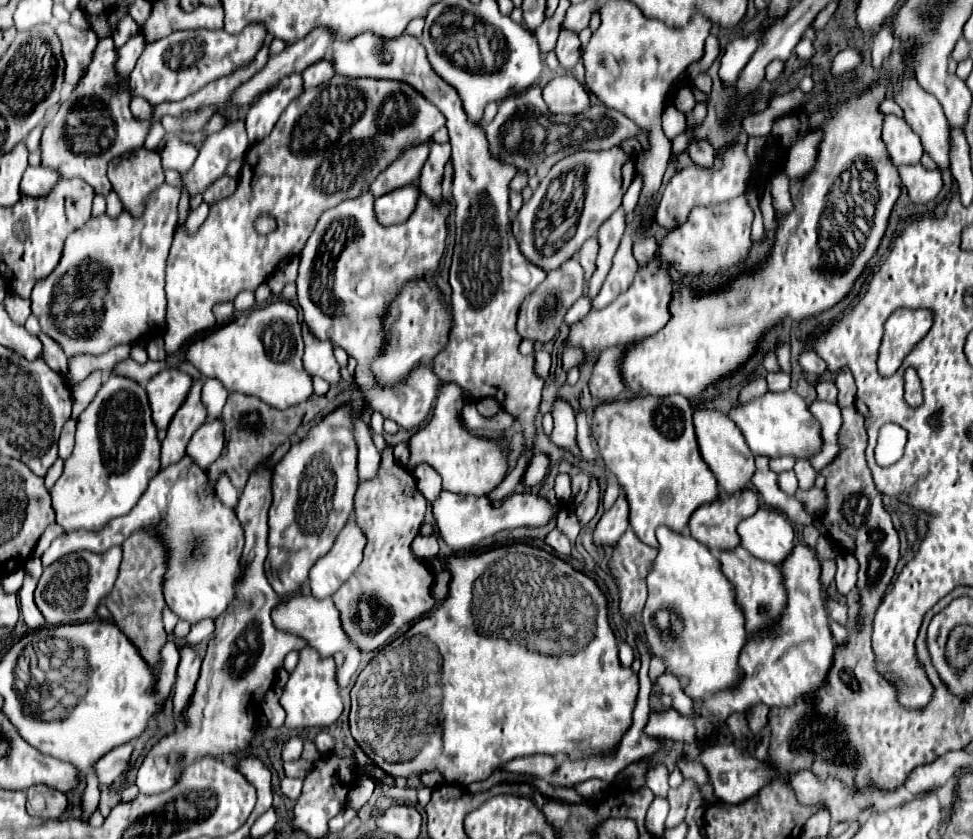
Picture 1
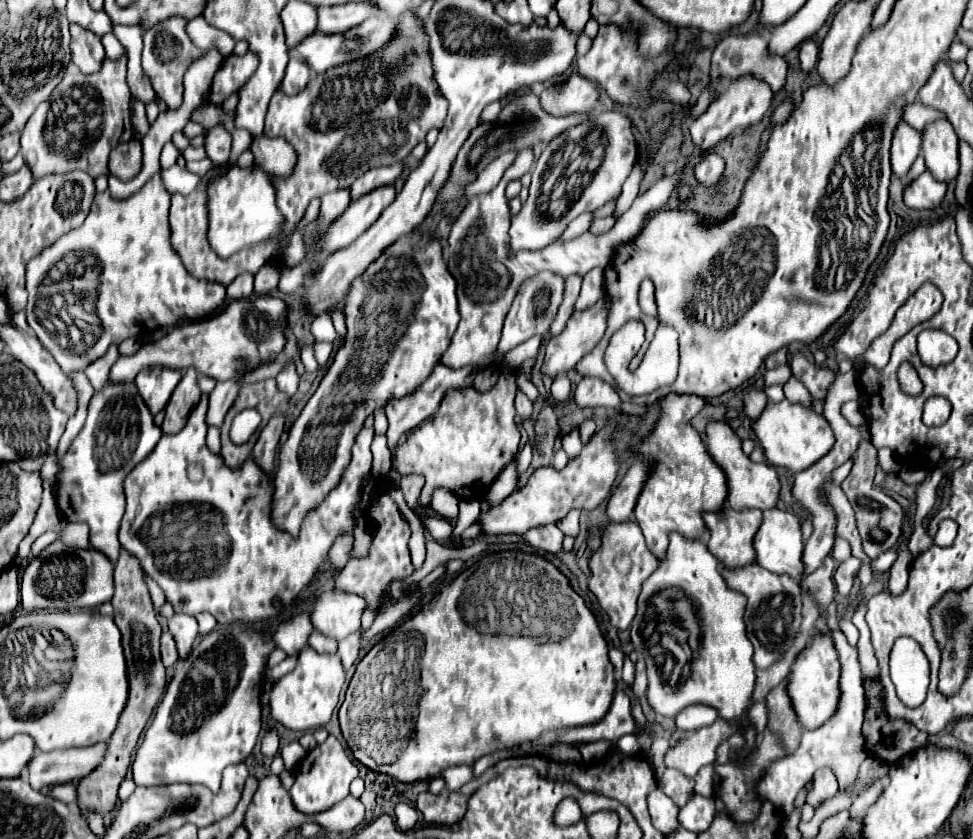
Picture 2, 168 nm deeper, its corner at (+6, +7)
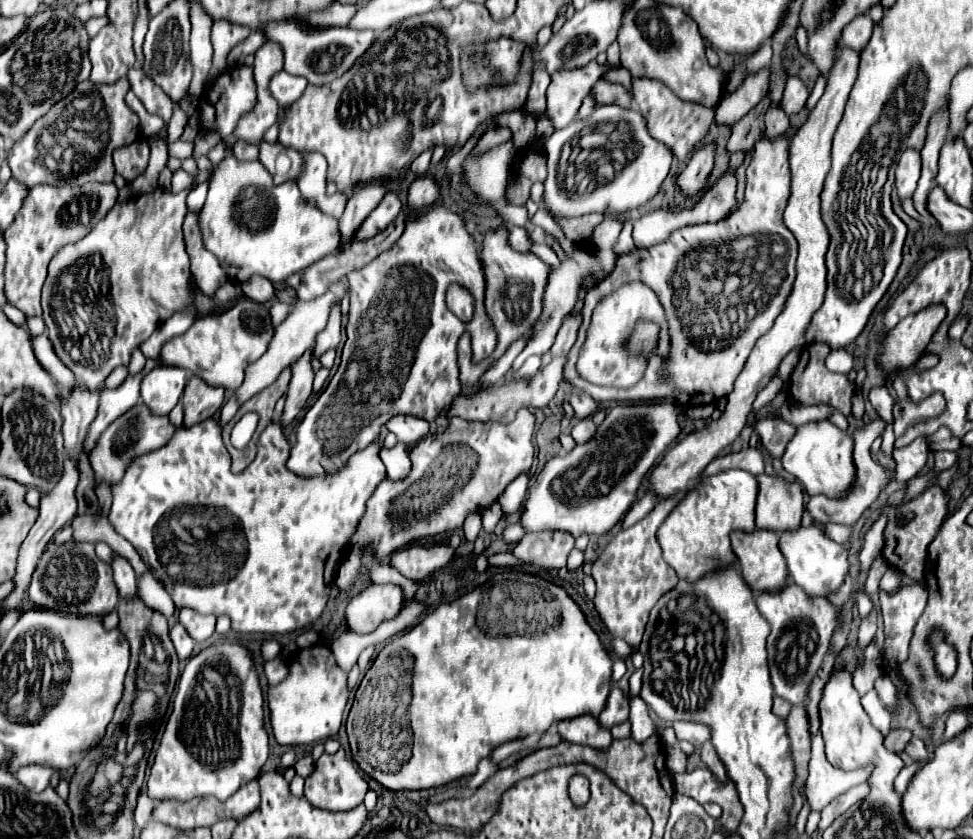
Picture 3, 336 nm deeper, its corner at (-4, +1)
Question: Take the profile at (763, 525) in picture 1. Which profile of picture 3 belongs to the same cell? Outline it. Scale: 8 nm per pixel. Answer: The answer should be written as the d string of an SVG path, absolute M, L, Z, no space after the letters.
M813 525L813 527L801 527L801 531L795 531L795 535L781 533L779 539L779 549L785 555L789 577L793 583L797 583L807 595L813 597L827 597L833 591L841 587L845 577L849 575L849 559L847 559L847 547L831 541L825 537L823 529Z

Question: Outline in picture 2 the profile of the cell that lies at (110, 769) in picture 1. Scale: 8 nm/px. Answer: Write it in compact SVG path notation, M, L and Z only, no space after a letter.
M97 743L83 749L63 749L63 751L37 751L29 763L29 783L33 789L53 787L61 783L79 781L97 769L105 757L107 743Z

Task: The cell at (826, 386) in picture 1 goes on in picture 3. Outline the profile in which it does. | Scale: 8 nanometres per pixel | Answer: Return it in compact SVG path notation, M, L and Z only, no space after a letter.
M811 343L801 351L799 363L795 365L793 373L791 373L791 385L789 385L789 393L791 399L799 405L817 405L817 403L827 403L833 405L837 411L841 411L843 415L851 415L851 397L855 393L855 385L847 379L847 375L841 373L831 373L825 367L825 357L829 355L829 347L827 343Z

